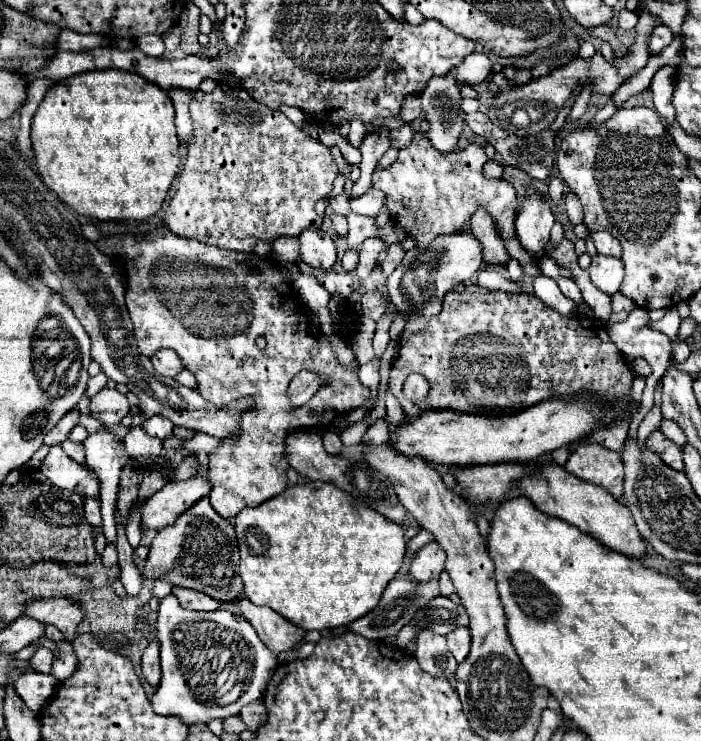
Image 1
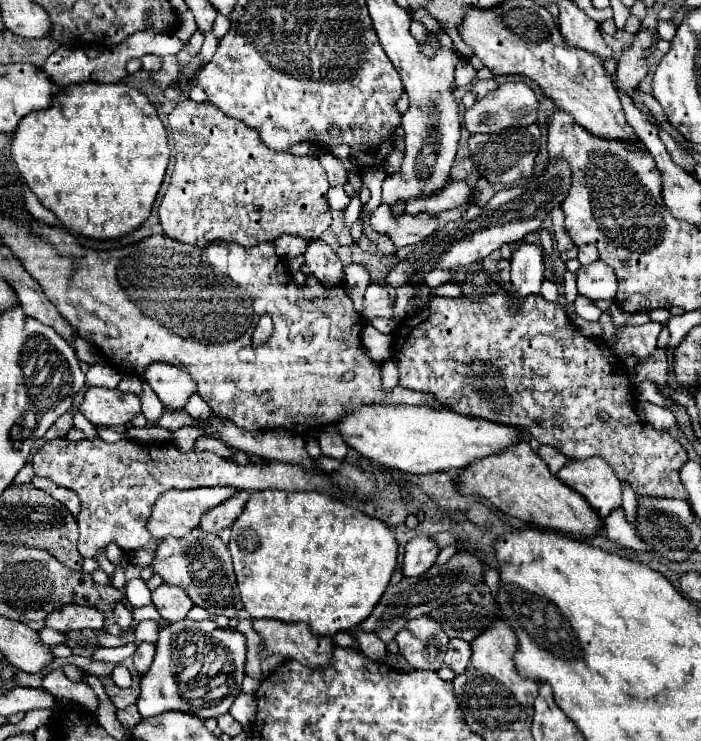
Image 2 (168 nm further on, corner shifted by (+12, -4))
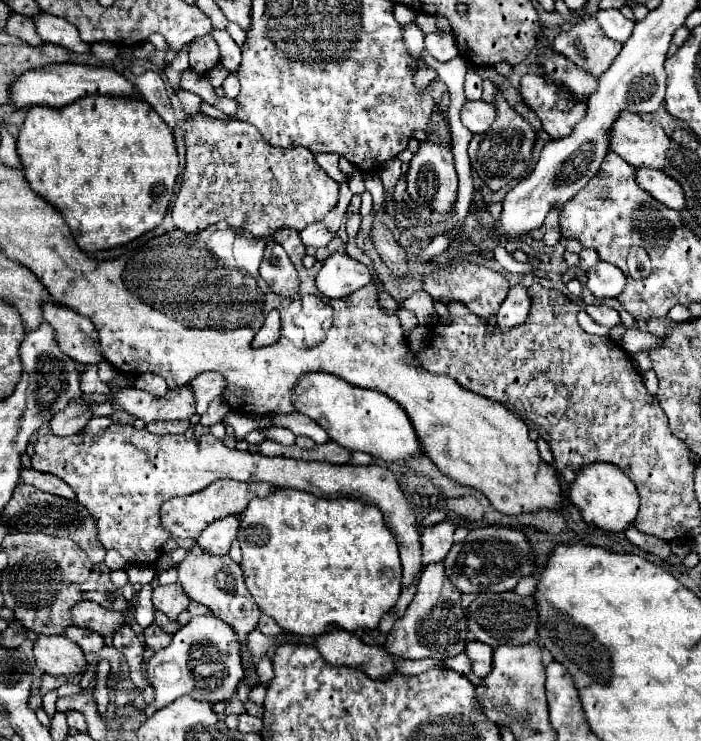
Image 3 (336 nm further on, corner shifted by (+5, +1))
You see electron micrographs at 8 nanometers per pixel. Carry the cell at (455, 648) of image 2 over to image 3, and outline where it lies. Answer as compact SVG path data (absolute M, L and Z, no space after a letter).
M469 642L467 648L465 648L467 656L471 658L471 664L473 664L473 672L479 676L479 678L485 678L487 672L491 672L491 664L493 664L493 648L483 644L483 642Z

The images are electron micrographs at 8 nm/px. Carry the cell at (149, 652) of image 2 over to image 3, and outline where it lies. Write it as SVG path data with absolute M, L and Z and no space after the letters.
M151 624L149 628L145 628L145 642L147 648L153 648L157 652L161 648L167 648L167 644L171 642L171 634L167 634L161 626Z

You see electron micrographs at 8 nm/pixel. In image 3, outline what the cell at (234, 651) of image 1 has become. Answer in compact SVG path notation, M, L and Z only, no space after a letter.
M195 616L173 636L167 648L149 658L147 680L155 690L155 699L149 708L155 712L190 693L195 700L229 700L237 692L241 678L243 668L239 664L239 642L235 642L231 626L223 624L217 616Z

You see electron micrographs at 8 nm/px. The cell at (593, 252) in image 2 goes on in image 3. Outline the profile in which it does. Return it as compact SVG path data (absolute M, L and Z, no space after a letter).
M581 250L579 252L579 268L583 270L583 272L587 272L591 266L595 266L599 262L599 256L597 256L597 252L595 250Z

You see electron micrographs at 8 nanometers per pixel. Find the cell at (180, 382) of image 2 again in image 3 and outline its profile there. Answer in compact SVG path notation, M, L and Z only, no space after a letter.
M203 372L195 380L191 380L189 386L193 388L193 394L197 400L197 414L201 416L207 410L209 402L223 394L227 382L219 372Z

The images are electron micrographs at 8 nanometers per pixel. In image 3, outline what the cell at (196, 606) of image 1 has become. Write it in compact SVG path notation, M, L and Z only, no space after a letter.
M169 584L169 586L157 586L153 590L153 606L155 610L161 610L171 622L177 622L179 614L187 610L189 596L183 592L181 584Z

